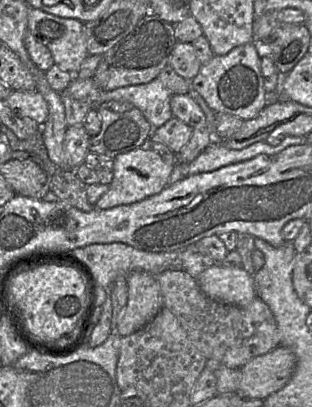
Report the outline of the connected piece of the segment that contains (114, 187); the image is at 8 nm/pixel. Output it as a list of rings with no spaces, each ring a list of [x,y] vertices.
[[[147,146],[118,155],[109,163],[109,165],[113,172],[113,180],[108,185],[107,192],[103,194],[95,204],[95,207],[101,210],[111,209],[120,205],[129,205],[158,194],[169,184],[169,179],[174,169],[174,165],[166,163],[159,154]]]

